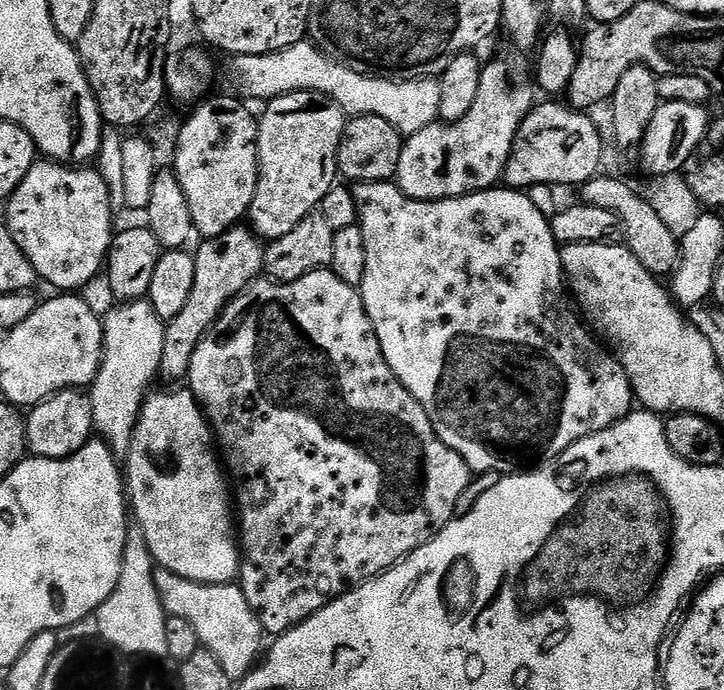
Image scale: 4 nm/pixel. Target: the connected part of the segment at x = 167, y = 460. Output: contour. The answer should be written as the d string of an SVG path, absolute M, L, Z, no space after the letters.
M168 386L165 392L149 391L145 395L126 463L126 492L130 497L130 508L138 527L146 534L150 554L157 565L194 582L233 583L239 577L242 563L242 549L234 527L234 496L228 493L229 477L214 447L208 417L191 388Z

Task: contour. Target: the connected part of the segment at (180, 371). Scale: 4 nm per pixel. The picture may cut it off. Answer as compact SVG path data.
M237 226L226 230L217 236L207 237L200 249L195 249L196 273L194 274L194 290L190 290L190 299L187 300L182 314L178 318L167 321L164 332L164 341L160 344L158 355L158 372L164 375L168 382L180 382L187 377L190 370L190 360L194 358L194 350L198 350L198 342L212 329L212 323L222 314L225 308L238 293L254 280L261 279L264 270L265 241L261 240L251 227Z

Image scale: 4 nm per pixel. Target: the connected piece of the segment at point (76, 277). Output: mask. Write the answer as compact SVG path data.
M47 158L37 159L36 165L30 170L30 174L26 174L26 178L18 186L18 190L14 190L14 194L9 196L6 201L8 207L8 221L6 227L11 232L12 237L18 242L18 246L22 246L22 250L30 258L30 262L36 270L36 275L41 281L44 280L48 284L53 284L56 290L63 290L65 293L72 294L77 290L84 290L88 283L95 278L96 275L101 275L102 269L106 264L106 257L112 251L112 237L114 235L114 227L112 228L112 199L114 193L108 188L108 184L103 180L103 176L99 170L92 166L69 166L64 162L57 162Z

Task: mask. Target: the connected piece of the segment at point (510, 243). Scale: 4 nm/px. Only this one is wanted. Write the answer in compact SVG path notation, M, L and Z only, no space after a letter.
M381 182L379 184L357 183L354 191L356 201L358 202L358 210L360 211L358 223L362 230L362 238L366 238L366 274L362 278L358 291L362 302L366 306L366 314L370 314L372 325L378 334L378 342L382 346L382 354L386 358L390 370L394 370L394 374L402 382L402 386L406 386L406 390L410 390L410 394L414 394L414 398L418 398L420 405L428 411L428 417L432 420L432 425L438 434L438 438L442 438L442 442L446 442L446 446L450 446L450 450L457 452L458 455L467 462L468 467L472 469L473 473L496 472L495 474L519 474L521 472L545 467L551 464L553 460L558 459L570 446L574 446L576 440L581 440L590 434L601 432L610 426L614 426L619 420L624 419L629 412L633 411L634 393L630 378L626 374L626 370L620 365L619 360L601 343L597 333L585 323L581 313L574 307L573 301L566 291L564 263L560 257L562 251L561 245L557 244L554 238L549 217L547 215L544 217L543 210L528 197L531 195L529 195L527 191L517 190L507 186L497 186L495 188L488 188L484 192L471 192L468 196L459 196L458 198L450 198L449 200L415 200L407 196L402 189L392 182Z

